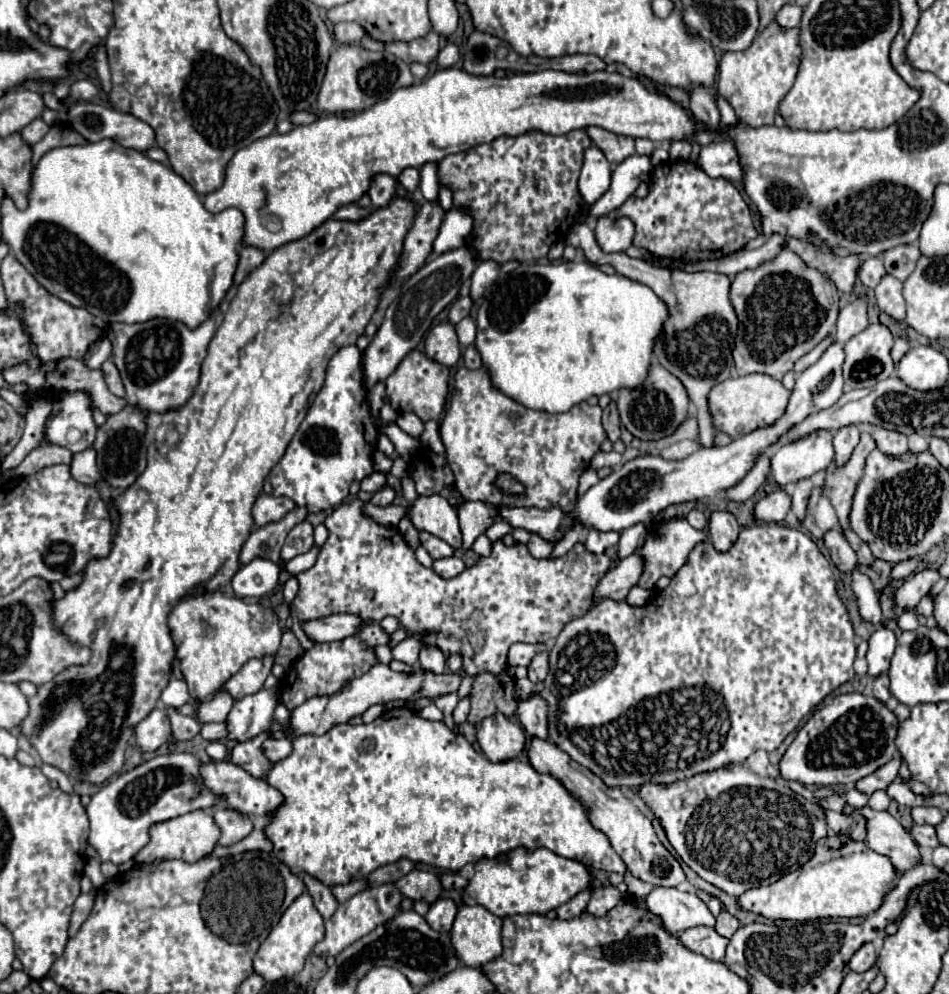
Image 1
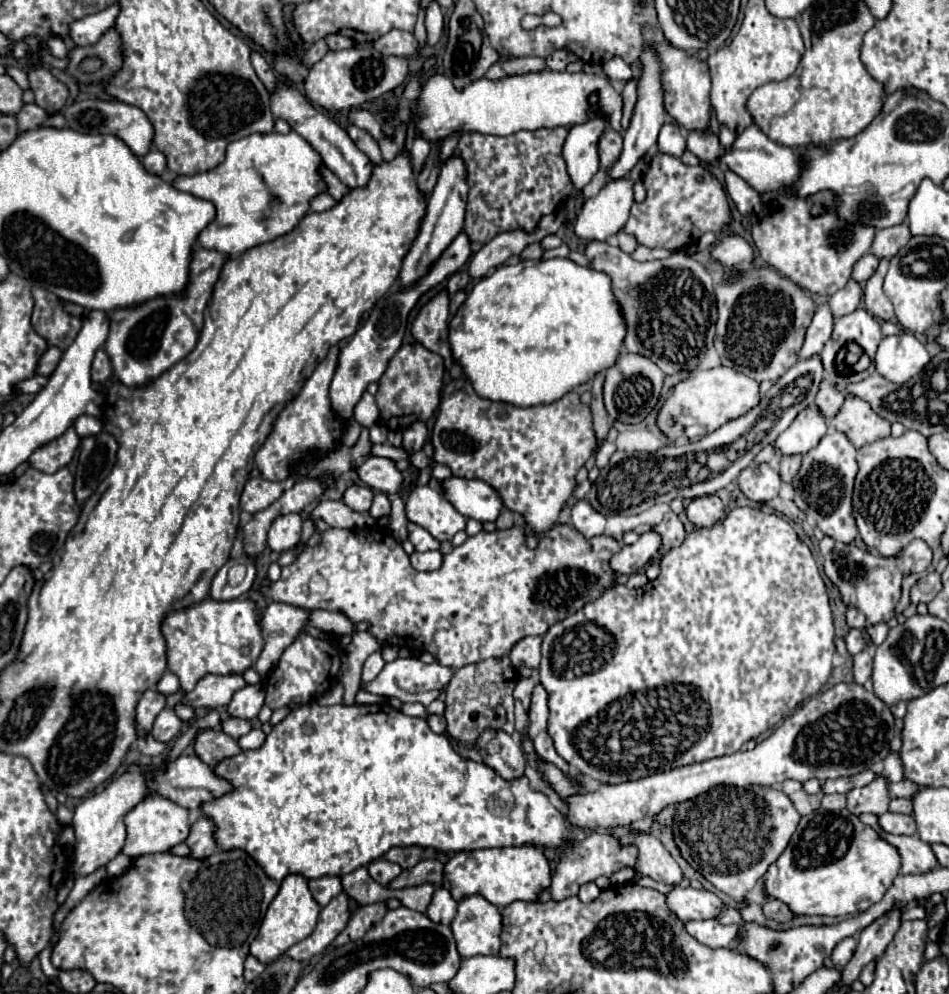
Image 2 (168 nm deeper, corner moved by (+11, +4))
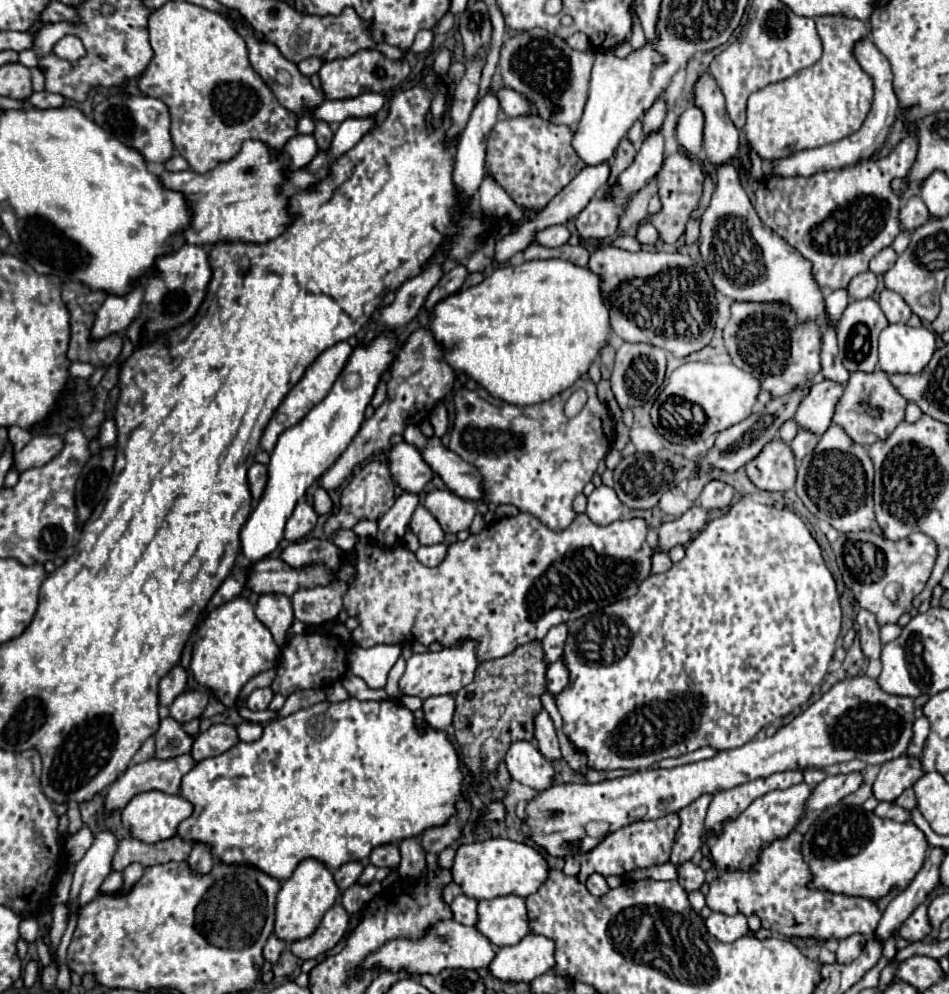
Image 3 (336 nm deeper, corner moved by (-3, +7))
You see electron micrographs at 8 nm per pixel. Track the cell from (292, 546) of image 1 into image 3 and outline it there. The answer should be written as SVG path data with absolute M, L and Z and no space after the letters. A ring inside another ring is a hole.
M299 501L299 503L295 505L293 515L289 517L289 521L287 521L287 525L285 525L285 539L287 539L289 543L297 543L297 541L305 539L305 537L313 531L315 523L317 523L317 513L315 513L315 509L313 509L309 503Z

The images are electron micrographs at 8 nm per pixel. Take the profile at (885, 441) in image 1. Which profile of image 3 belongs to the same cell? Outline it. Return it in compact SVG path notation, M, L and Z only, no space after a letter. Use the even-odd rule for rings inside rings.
M857 371L855 375L851 375L851 379L845 385L843 397L837 403L833 423L843 427L845 433L855 443L869 447L875 441L887 439L895 431L895 427L905 419L905 405L907 401L895 391L895 387L891 387L887 373L873 371L871 375L863 375Z

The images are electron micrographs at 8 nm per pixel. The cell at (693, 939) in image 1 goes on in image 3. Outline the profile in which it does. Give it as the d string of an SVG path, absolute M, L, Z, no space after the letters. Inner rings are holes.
M711 913L705 919L705 925L707 925L707 931L723 943L731 943L731 941L743 937L749 931L745 915L729 917L729 915L723 915L723 913Z

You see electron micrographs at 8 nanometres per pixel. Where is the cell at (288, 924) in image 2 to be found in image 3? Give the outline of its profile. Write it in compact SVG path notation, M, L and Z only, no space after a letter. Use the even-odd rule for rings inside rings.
M305 859L303 863L299 863L295 873L283 883L283 887L277 895L275 937L285 943L307 939L309 935L313 935L317 931L323 915L335 905L337 897L339 897L339 889L335 887L331 871L315 859Z

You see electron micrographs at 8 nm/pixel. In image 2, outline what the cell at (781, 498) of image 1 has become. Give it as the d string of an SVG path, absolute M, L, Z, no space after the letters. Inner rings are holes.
M751 464L739 474L741 492L753 502L767 502L779 494L781 478L769 464Z

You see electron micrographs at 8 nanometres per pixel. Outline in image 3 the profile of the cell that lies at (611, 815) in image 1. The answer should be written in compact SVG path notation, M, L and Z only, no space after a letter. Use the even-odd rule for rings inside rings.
M685 861L677 865L677 873L679 873L679 883L687 889L687 891L695 891L705 883L705 871L693 863L693 861Z

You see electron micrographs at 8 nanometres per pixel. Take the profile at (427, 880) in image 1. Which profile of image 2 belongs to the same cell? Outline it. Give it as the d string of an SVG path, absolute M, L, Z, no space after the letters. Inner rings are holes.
M379 858L379 860L373 860L373 862L367 866L367 870L369 870L369 876L371 876L375 882L379 882L381 886L385 886L387 882L391 882L393 878L399 876L401 866L395 864L395 862L389 862L389 860Z

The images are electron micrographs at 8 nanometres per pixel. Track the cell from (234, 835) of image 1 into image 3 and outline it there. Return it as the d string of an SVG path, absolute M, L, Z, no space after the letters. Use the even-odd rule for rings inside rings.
M195 841L193 843L193 851L187 859L187 863L191 865L193 871L197 873L207 873L211 871L215 859L213 859L213 853L211 853L211 847L207 843L201 843L201 841Z

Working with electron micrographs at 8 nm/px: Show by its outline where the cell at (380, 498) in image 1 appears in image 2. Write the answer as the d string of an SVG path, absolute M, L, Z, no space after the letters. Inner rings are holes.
M353 484L345 490L343 494L343 502L351 508L351 510L357 510L357 512L367 512L371 502L373 502L373 490L369 486L359 486L359 484Z

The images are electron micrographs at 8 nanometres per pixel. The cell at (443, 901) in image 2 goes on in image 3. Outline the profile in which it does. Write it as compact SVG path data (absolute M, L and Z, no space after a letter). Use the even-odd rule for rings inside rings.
M467 895L455 897L451 903L451 911L453 911L453 919L463 923L463 925L475 925L477 923L477 901L467 897Z

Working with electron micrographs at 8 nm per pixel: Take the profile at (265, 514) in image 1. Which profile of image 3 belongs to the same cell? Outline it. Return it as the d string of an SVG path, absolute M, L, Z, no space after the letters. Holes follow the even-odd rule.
M253 463L249 473L247 473L247 479L249 479L249 487L251 487L251 495L255 501L259 501L263 497L263 491L267 487L267 467L261 465L261 463Z

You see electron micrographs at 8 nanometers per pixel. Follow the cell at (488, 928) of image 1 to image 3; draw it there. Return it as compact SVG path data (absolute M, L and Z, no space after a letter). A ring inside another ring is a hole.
M517 895L479 901L477 917L477 931L485 935L495 947L515 945L529 933L525 899Z

